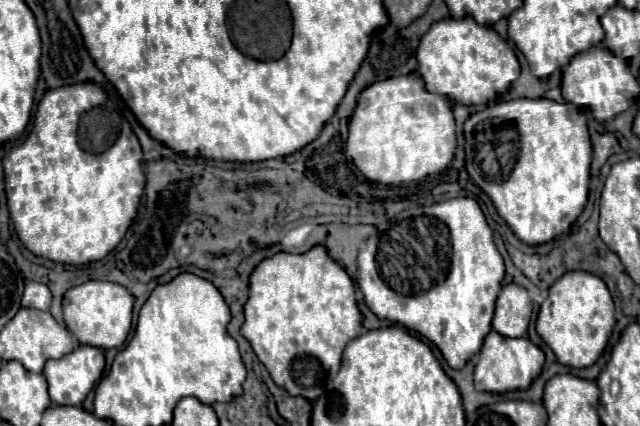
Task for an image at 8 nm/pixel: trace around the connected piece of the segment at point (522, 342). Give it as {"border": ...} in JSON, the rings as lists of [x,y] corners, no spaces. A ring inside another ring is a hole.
{"border":[[[490,332],[484,340],[484,346],[476,360],[476,372],[474,372],[474,384],[476,390],[484,392],[510,392],[510,390],[526,390],[532,380],[540,374],[544,366],[544,352],[532,344],[528,338],[506,338],[498,332]]]}

